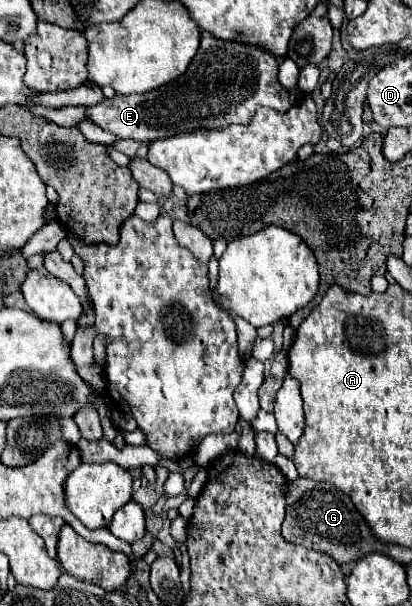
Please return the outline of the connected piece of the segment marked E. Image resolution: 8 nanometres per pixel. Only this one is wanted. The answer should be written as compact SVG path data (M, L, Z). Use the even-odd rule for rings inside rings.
M204 32L198 54L182 76L146 94L116 94L112 100L104 98L88 108L88 118L118 138L152 142L200 128L246 124L260 104L278 112L290 108L288 90L278 82L278 60L262 48L218 40Z

